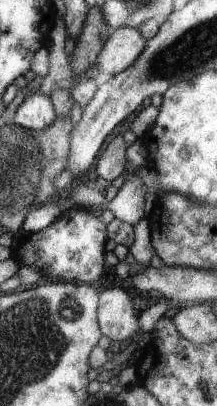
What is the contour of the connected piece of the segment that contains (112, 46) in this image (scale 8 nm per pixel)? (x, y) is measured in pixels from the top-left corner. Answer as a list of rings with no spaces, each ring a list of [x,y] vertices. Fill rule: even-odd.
[[[129,24],[111,31],[97,56],[97,74],[115,75],[127,70],[139,58],[145,44],[147,40],[141,32]]]

